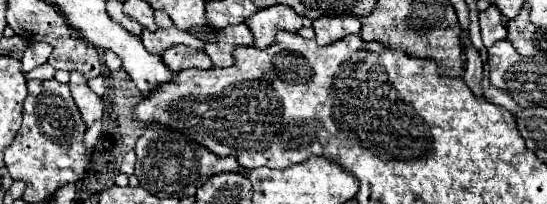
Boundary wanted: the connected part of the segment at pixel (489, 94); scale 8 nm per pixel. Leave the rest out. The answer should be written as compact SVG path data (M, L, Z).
M488 61L486 64L483 63L484 73L483 73L483 81L482 88L484 88L484 98L488 102L492 102L492 104L498 104L498 106L504 106L506 110L510 110L514 116L516 114L520 114L522 112L522 108L504 92L504 90L498 90L498 88L494 88L494 86L490 85L489 80L489 70L488 70Z

